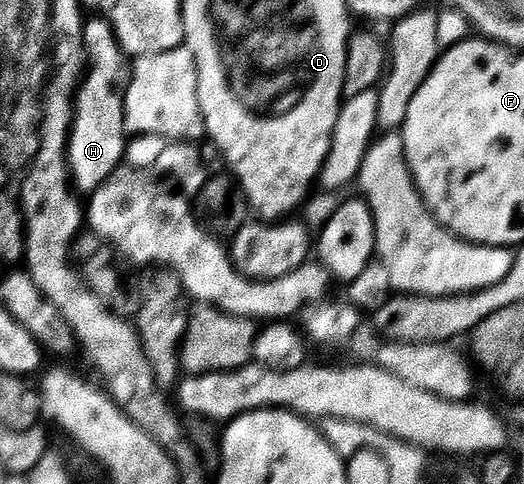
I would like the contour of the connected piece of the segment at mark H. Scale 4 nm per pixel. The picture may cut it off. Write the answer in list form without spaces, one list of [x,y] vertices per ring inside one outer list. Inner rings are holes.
[[[92,17],[85,22],[84,51],[88,55],[87,70],[76,93],[76,116],[72,119],[72,135],[68,139],[68,169],[75,190],[91,193],[126,159],[124,95],[120,91],[120,82],[126,79],[126,56],[114,29],[103,17]]]

